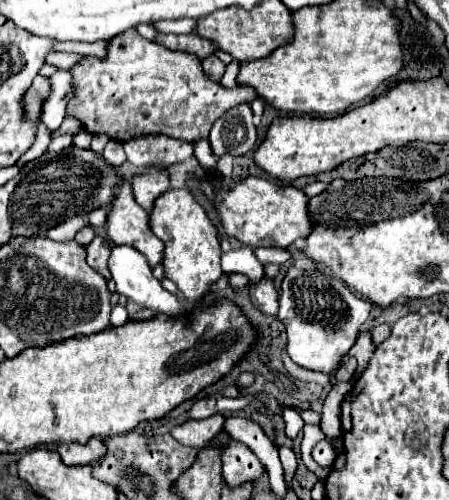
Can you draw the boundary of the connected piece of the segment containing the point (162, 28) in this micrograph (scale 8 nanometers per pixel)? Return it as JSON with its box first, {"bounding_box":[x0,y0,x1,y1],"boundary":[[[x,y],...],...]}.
{"bounding_box":[154,20,198,32],"boundary":[[[160,20],[154,24],[158,32],[194,32],[198,20]]]}

